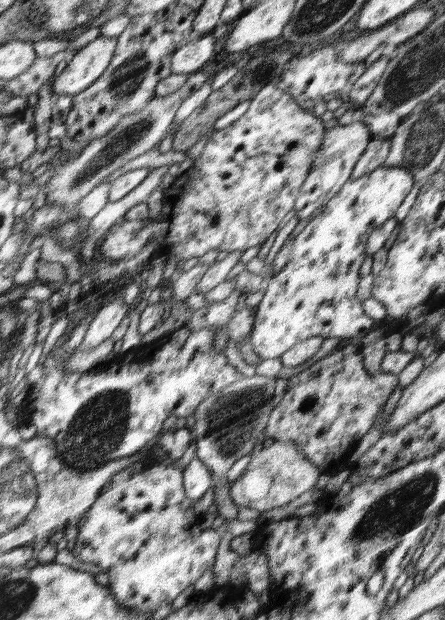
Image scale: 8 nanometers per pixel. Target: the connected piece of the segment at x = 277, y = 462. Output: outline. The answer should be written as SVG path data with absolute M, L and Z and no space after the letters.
M273 439L272 444L264 447L256 458L250 460L240 478L232 484L229 491L231 500L239 508L250 508L260 513L265 510L286 506L317 484L321 472L317 466L300 454L299 446Z

